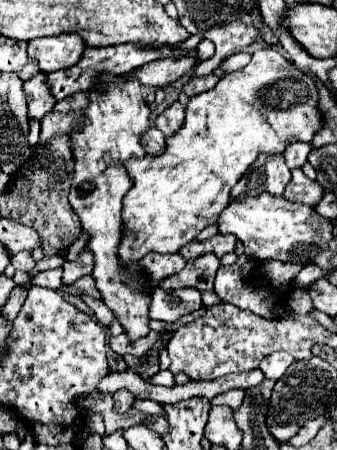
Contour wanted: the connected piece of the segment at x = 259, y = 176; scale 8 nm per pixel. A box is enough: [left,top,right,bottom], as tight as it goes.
[231,154,291,200]

